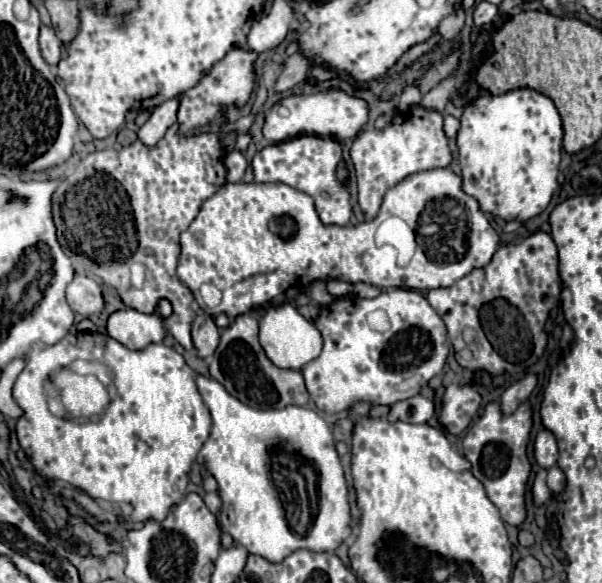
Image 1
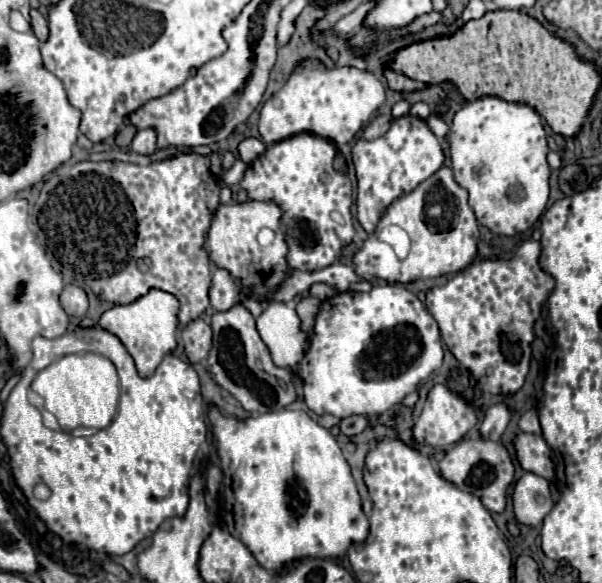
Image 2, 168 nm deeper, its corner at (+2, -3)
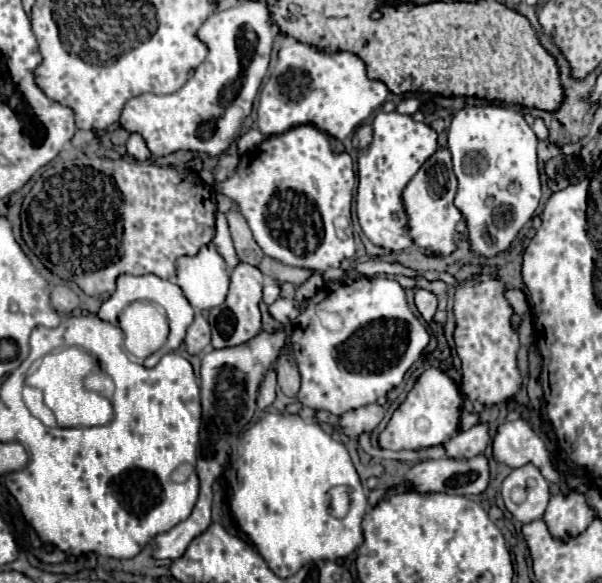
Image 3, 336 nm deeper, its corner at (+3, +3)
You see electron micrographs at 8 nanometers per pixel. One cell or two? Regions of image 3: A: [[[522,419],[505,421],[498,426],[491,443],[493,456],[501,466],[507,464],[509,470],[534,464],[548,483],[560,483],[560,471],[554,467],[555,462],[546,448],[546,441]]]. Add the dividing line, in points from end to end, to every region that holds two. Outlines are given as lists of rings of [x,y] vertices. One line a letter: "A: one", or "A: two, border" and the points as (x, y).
A: one

